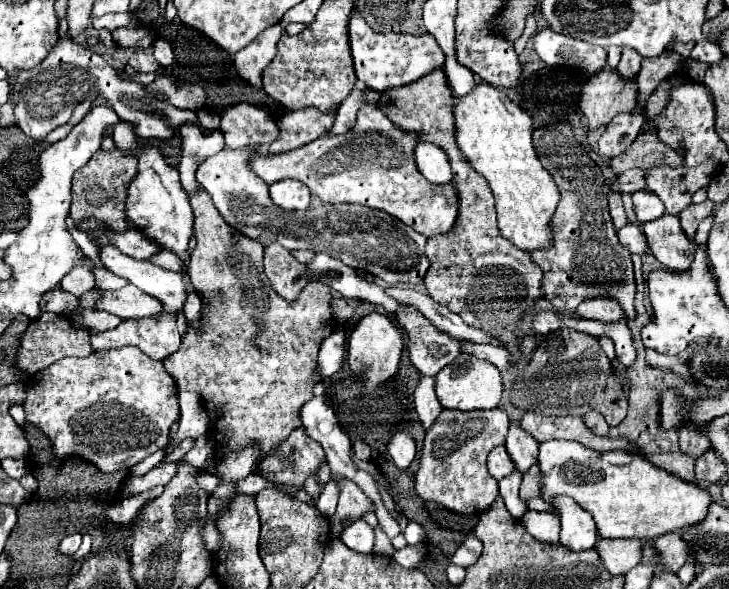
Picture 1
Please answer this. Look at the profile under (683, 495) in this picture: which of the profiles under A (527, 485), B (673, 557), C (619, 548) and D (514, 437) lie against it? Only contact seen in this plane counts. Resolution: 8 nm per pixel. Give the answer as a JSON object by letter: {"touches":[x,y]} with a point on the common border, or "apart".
{"A":{"touches":[541,478]},"B":{"touches":[666,533]},"C":{"touches":[618,538]},"D":{"touches":[538,452]}}

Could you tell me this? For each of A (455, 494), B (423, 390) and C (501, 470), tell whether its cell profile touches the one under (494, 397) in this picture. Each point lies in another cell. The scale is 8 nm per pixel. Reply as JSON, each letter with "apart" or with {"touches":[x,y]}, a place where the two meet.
{"A":{"touches":[471,409]},"B":{"touches":[436,395]},"C":"apart"}

